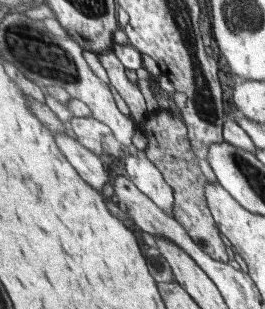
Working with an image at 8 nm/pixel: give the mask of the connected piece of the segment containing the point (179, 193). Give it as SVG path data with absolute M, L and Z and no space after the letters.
M157 111L153 114L148 114L145 121L139 125L140 131L148 138L148 146L144 149L147 156L160 168L165 180L172 186L175 192L174 218L188 231L196 242L199 242L200 247L210 257L216 261L228 263L230 255L228 255L228 247L222 239L222 233L216 226L216 221L212 217L212 211L208 207L208 199L206 199L206 185L210 180L202 173L200 163L195 150L191 146L189 137L189 129L186 122L182 119L179 112L174 111Z

